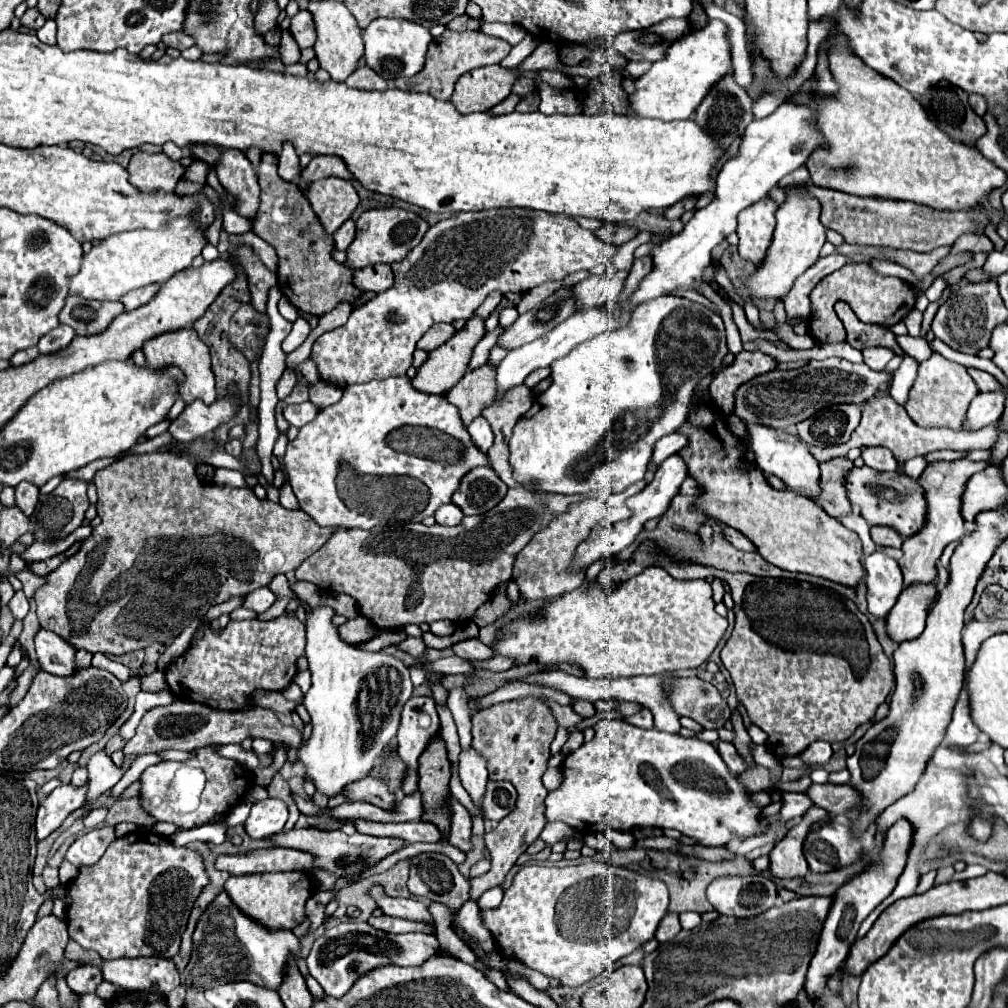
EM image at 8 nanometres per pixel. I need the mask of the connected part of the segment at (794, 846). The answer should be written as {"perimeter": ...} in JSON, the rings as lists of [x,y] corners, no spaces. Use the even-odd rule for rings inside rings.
{"perimeter":[[[811,808],[803,820],[789,830],[789,834],[771,850],[769,854],[769,874],[779,880],[789,878],[803,878],[807,874],[807,862],[803,854],[803,842],[807,838],[809,826],[821,818],[827,818],[829,814],[823,808]]]}

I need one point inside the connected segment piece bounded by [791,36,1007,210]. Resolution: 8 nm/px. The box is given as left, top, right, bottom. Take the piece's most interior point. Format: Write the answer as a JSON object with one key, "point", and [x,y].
{"point":[881,143]}

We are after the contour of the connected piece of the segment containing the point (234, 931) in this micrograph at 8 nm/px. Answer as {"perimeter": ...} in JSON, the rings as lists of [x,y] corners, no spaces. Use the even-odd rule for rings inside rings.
{"perimeter":[[[221,892],[207,912],[201,916],[193,934],[193,954],[183,970],[185,986],[191,990],[207,990],[225,982],[253,982],[261,988],[277,990],[285,978],[289,960],[299,960],[299,938],[289,930],[265,930],[265,926],[247,918],[237,906]]]}

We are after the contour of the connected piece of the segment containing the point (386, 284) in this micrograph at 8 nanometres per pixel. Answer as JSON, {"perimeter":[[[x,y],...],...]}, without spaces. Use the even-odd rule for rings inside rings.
{"perimeter":[[[365,266],[365,270],[355,270],[353,286],[357,286],[363,292],[385,292],[393,286],[391,266]]]}

